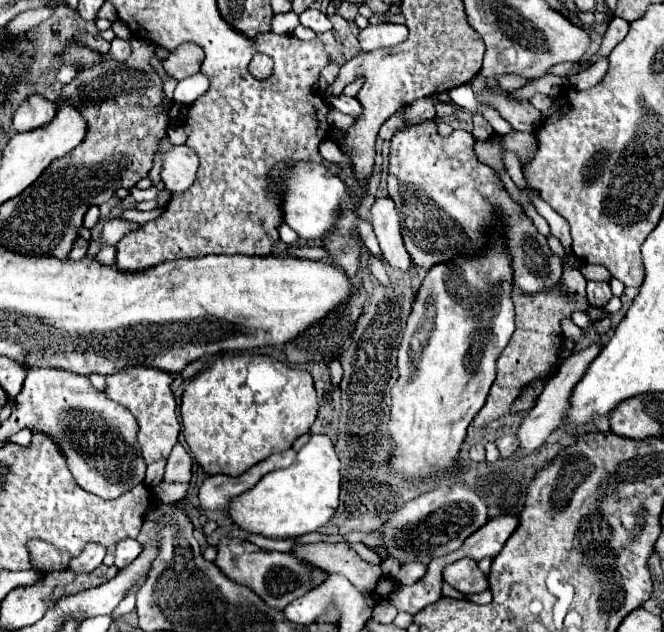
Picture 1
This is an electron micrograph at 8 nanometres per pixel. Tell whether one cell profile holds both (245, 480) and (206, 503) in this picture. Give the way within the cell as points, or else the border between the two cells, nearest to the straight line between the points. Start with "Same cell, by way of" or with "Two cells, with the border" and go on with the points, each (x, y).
Same cell, by way of (226, 488)

